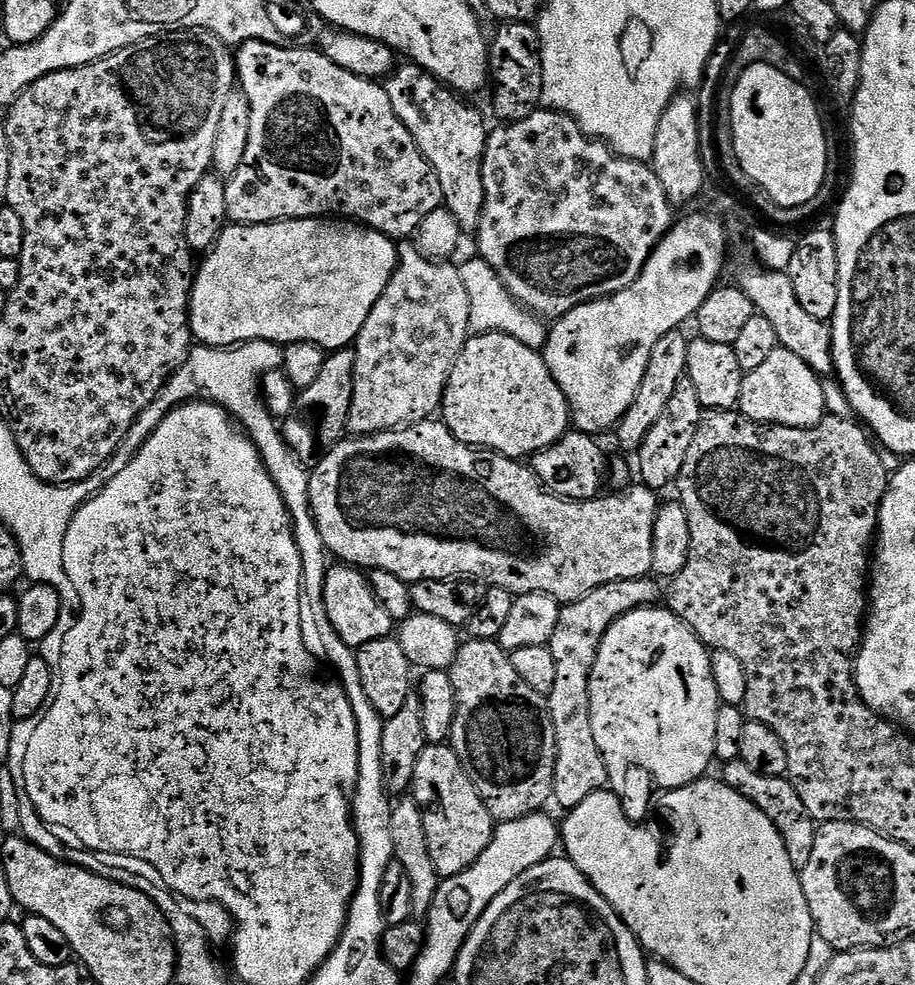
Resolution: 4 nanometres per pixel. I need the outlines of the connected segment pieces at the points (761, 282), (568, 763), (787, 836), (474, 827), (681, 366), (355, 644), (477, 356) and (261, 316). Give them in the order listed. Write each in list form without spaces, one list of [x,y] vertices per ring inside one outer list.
[[[755,266],[749,272],[744,272],[738,280],[738,287],[754,302],[757,313],[766,317],[774,325],[774,331],[778,334],[780,347],[790,350],[790,354],[798,354],[810,370],[814,370],[817,376],[828,378],[833,375],[832,366],[832,330],[825,321],[818,318],[810,318],[798,298],[794,298],[794,286],[790,282],[787,271],[769,271],[763,266]]]
[[[651,575],[638,578],[626,578],[615,580],[606,586],[598,586],[598,590],[590,590],[581,600],[573,600],[565,603],[560,609],[558,626],[554,626],[554,634],[548,643],[550,654],[554,654],[555,681],[554,690],[546,698],[548,713],[554,726],[554,738],[556,739],[556,769],[554,770],[554,786],[552,794],[555,803],[560,803],[564,810],[577,808],[590,794],[601,791],[604,784],[610,779],[610,773],[606,762],[600,757],[598,742],[594,742],[594,729],[590,726],[590,674],[594,670],[594,658],[598,654],[598,646],[602,646],[602,638],[606,630],[619,618],[630,614],[639,608],[651,608],[661,599],[662,588],[655,584],[657,581]]]
[[[740,759],[723,765],[722,771],[724,771],[722,779],[725,784],[745,796],[751,804],[758,806],[758,810],[762,810],[762,814],[766,814],[766,818],[774,822],[782,842],[786,842],[786,854],[790,854],[790,862],[794,862],[798,870],[803,870],[806,862],[810,862],[810,854],[814,854],[818,824],[812,819],[810,810],[806,810],[802,798],[798,798],[798,790],[794,790],[791,780],[783,776],[766,778],[750,770],[750,766],[746,766],[746,762]]]
[[[447,743],[428,744],[422,754],[418,754],[410,792],[424,812],[426,843],[430,846],[434,870],[438,870],[441,878],[447,878],[474,866],[474,862],[482,858],[482,850],[490,846],[494,821],[462,762],[458,762],[458,754],[454,754]]]
[[[677,330],[658,338],[658,344],[654,346],[653,354],[650,355],[649,368],[646,370],[645,377],[642,378],[642,384],[638,386],[637,397],[634,398],[633,404],[626,410],[615,429],[614,435],[616,434],[617,442],[632,454],[639,453],[642,442],[646,442],[646,434],[650,434],[654,422],[658,422],[662,410],[666,410],[667,404],[670,403],[678,382],[686,379],[689,337],[683,336],[682,333],[684,332]]]
[[[336,562],[329,567],[324,583],[324,601],[326,614],[330,614],[330,626],[338,630],[338,638],[342,638],[346,646],[357,649],[366,646],[366,642],[378,642],[393,635],[394,621],[382,602],[378,602],[367,575],[355,566]]]
[[[501,332],[469,335],[450,370],[442,423],[468,444],[500,456],[530,458],[570,431],[568,400],[537,349]]]
[[[317,218],[315,220],[275,220],[269,224],[233,224],[229,223],[220,232],[216,244],[199,261],[192,282],[192,297],[188,303],[188,321],[192,327],[192,335],[206,348],[234,348],[237,344],[246,344],[249,340],[269,340],[271,344],[287,346],[298,342],[317,344],[325,350],[349,347],[355,341],[370,310],[374,310],[374,302],[382,298],[382,290],[390,282],[396,269],[397,241],[391,240],[386,234],[365,228],[364,225],[343,218]]]

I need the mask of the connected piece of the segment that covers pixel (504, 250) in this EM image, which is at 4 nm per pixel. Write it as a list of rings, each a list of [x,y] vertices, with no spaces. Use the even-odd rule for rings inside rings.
[[[538,110],[530,114],[530,118],[504,122],[496,127],[500,128],[493,127],[489,131],[482,162],[482,186],[486,186],[486,202],[482,206],[482,222],[474,233],[476,244],[480,247],[479,259],[486,261],[498,274],[498,278],[508,288],[508,293],[519,304],[523,304],[529,312],[541,318],[559,318],[584,303],[601,300],[626,290],[642,274],[652,251],[674,225],[674,205],[666,198],[666,190],[662,190],[662,182],[658,182],[658,174],[654,174],[651,163],[619,156],[604,141],[593,140],[583,132],[574,117],[567,116],[565,112]]]

